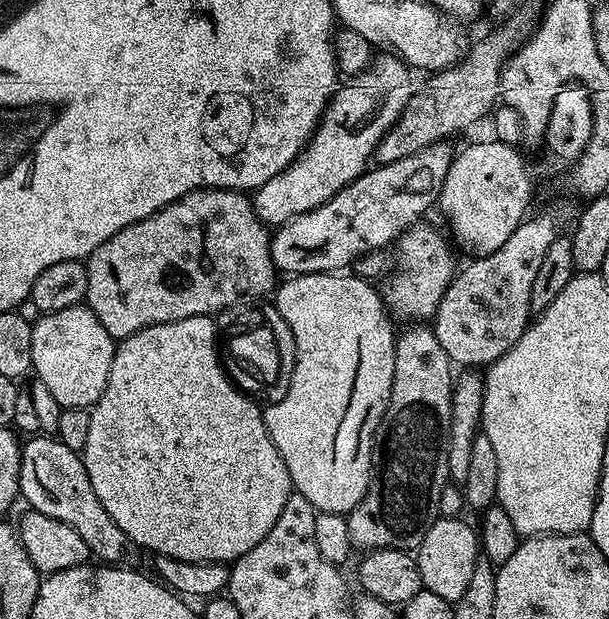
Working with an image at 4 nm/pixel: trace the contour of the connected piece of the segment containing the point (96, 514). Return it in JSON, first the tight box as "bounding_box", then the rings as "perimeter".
{"bounding_box":[19,437,134,565],"perimeter":[[[29,437],[21,448],[21,468],[19,469],[20,498],[29,502],[32,510],[43,513],[47,517],[55,517],[55,521],[63,521],[63,525],[71,525],[83,541],[87,541],[87,549],[94,560],[105,565],[117,565],[129,550],[134,550],[134,543],[111,521],[111,513],[103,509],[99,497],[95,497],[95,489],[91,489],[91,477],[87,477],[85,460],[80,454],[67,445],[63,445],[56,437]]]}

